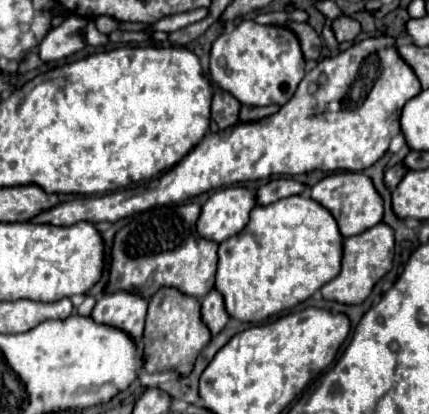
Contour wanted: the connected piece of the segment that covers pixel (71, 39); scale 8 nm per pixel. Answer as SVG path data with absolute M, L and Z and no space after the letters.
M69 16L59 26L47 32L39 44L39 56L43 62L61 60L83 48L83 26L87 24L81 16Z

